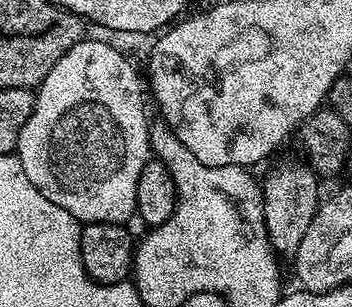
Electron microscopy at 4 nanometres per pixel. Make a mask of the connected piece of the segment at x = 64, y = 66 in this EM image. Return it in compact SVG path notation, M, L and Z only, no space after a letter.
M87 37L72 49L68 49L68 53L64 53L64 57L60 57L60 61L56 61L56 65L52 65L52 73L48 73L48 77L44 77L42 86L37 88L34 112L32 117L28 117L28 125L24 125L24 129L20 133L16 154L20 164L24 167L28 181L32 181L32 185L37 191L44 197L48 197L48 201L52 201L52 205L60 205L60 209L72 213L72 217L78 220L79 224L126 225L129 224L130 215L132 219L132 216L137 212L136 185L140 181L140 169L144 169L144 165L152 157L150 123L148 118L146 119L146 103L142 100L142 85L144 89L143 80L142 83L138 80L137 69L116 48L109 47L108 44L101 43L100 40L93 39L93 37Z

